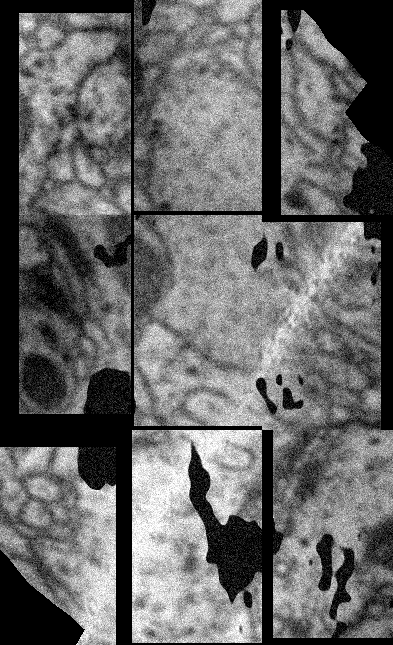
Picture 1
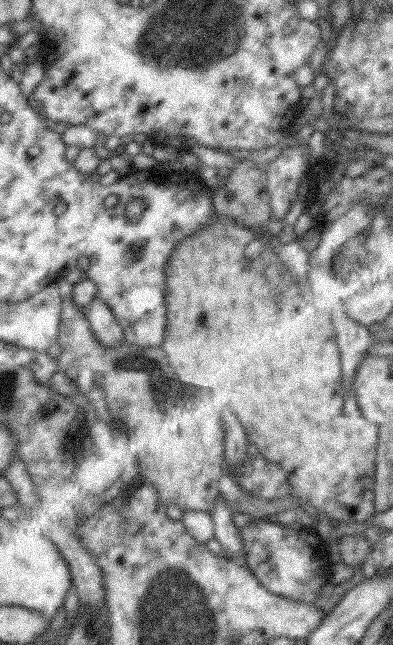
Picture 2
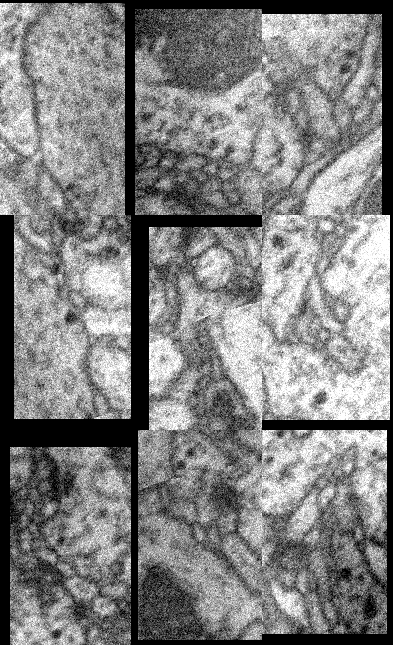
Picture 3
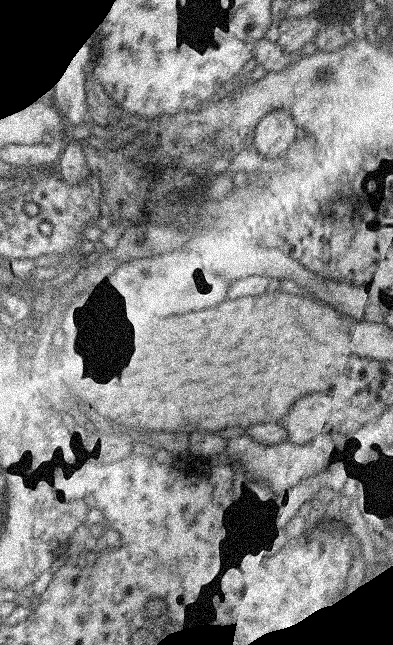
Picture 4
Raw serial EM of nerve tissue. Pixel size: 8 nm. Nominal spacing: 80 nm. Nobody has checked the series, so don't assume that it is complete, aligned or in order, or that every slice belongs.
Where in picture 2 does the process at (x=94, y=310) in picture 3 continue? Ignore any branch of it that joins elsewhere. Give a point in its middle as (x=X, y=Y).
(x=370, y=309)

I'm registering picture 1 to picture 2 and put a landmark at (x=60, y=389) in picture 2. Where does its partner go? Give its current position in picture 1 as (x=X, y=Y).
(x=77, y=351)

